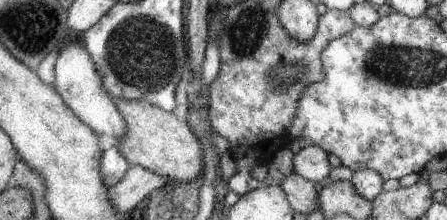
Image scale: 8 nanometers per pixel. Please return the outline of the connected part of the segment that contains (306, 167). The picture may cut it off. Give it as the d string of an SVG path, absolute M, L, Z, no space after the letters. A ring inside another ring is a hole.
M314 145L304 147L294 155L294 173L320 187L328 179L328 173L332 171L326 161L326 155L328 153L320 147Z

